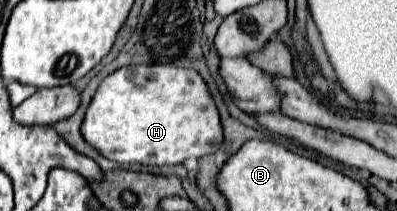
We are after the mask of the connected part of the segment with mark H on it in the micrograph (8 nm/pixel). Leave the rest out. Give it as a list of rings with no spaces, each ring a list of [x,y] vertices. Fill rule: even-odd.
[[[128,65],[104,77],[84,113],[80,133],[90,147],[118,165],[178,165],[188,157],[214,153],[222,143],[218,109],[204,81],[196,71],[174,65]]]

